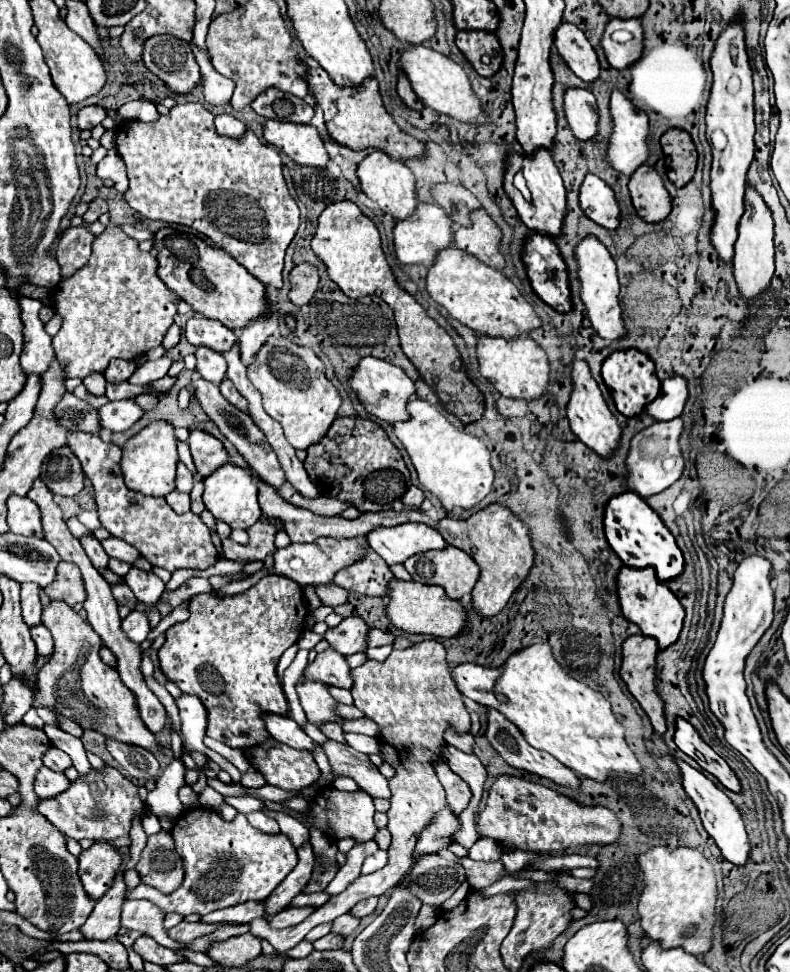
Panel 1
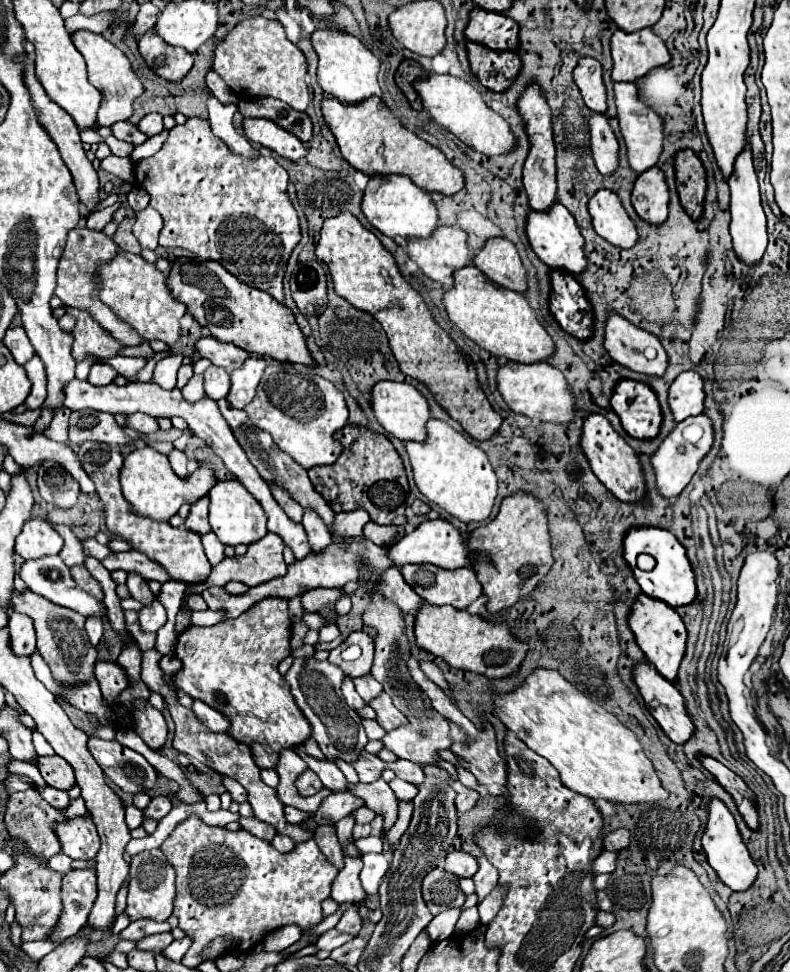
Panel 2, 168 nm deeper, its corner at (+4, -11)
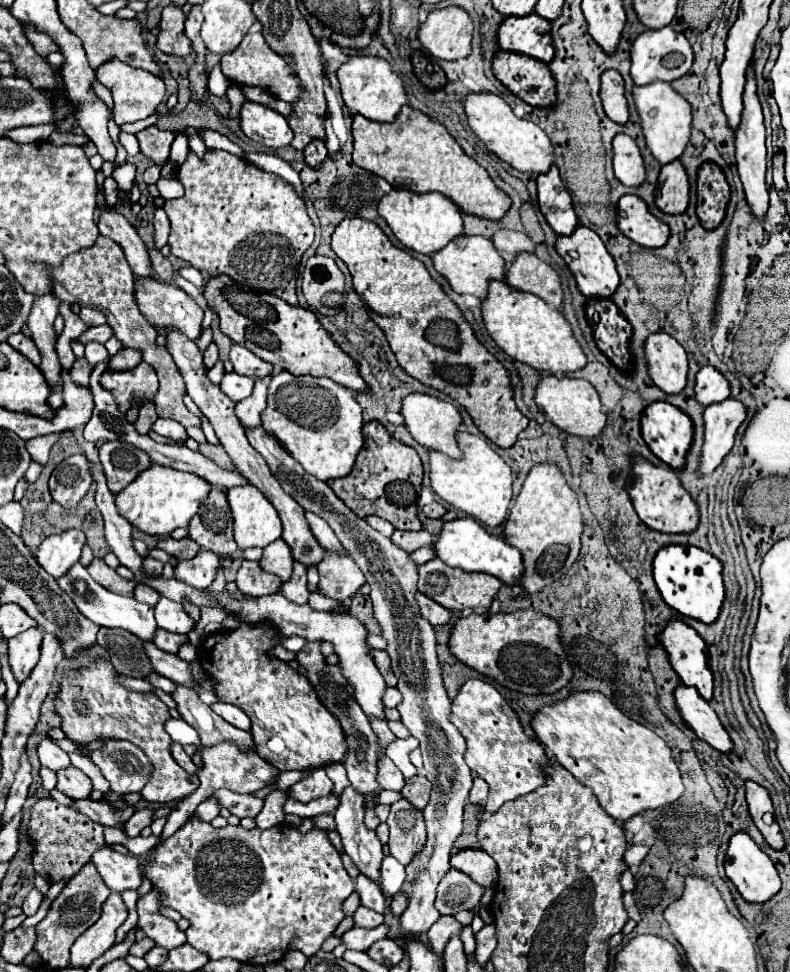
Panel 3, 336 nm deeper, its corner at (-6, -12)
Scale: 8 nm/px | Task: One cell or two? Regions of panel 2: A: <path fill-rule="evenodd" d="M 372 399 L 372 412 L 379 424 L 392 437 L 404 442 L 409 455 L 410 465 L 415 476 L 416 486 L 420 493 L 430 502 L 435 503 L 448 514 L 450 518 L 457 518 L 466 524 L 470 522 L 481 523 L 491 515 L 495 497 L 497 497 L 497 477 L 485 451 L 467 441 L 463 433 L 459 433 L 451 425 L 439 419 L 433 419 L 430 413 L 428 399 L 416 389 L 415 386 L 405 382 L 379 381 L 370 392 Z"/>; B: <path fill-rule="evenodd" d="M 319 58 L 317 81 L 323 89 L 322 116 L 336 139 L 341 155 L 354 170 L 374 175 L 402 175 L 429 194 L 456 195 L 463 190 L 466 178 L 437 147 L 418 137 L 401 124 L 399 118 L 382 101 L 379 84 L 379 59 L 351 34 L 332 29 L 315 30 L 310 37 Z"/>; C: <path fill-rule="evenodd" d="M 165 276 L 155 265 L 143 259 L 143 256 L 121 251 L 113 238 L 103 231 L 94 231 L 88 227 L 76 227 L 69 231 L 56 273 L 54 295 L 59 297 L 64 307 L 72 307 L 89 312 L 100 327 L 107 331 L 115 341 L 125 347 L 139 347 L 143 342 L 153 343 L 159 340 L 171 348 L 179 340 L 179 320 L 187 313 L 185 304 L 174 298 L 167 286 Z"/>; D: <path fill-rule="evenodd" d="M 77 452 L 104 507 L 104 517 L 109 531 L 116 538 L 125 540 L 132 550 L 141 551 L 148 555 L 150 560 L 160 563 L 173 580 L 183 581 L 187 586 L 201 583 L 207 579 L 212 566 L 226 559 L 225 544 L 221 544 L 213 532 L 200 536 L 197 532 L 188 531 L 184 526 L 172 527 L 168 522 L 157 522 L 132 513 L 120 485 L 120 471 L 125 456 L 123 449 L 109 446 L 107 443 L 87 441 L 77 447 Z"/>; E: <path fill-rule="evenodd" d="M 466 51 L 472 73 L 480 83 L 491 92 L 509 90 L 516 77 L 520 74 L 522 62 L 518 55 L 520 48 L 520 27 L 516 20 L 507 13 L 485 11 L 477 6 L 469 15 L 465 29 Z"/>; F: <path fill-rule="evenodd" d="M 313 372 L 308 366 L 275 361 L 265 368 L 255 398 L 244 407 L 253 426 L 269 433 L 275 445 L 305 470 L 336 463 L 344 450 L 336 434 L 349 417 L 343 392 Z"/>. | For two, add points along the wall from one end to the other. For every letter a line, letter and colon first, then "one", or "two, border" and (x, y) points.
A: two, border (431, 417), (425, 426), (425, 439), (422, 442), (415, 440), (406, 440), (404, 442)
B: two, border (325, 97), (333, 97), (343, 103), (359, 102), (373, 94), (381, 97)
C: two, border (120, 250), (97, 271), (97, 294), (121, 319), (133, 327), (143, 341)
D: two, border (202, 536), (201, 544), (204, 553), (212, 565)
E: two, border (468, 42), (479, 42), (493, 50), (512, 50), (517, 52)
F: one

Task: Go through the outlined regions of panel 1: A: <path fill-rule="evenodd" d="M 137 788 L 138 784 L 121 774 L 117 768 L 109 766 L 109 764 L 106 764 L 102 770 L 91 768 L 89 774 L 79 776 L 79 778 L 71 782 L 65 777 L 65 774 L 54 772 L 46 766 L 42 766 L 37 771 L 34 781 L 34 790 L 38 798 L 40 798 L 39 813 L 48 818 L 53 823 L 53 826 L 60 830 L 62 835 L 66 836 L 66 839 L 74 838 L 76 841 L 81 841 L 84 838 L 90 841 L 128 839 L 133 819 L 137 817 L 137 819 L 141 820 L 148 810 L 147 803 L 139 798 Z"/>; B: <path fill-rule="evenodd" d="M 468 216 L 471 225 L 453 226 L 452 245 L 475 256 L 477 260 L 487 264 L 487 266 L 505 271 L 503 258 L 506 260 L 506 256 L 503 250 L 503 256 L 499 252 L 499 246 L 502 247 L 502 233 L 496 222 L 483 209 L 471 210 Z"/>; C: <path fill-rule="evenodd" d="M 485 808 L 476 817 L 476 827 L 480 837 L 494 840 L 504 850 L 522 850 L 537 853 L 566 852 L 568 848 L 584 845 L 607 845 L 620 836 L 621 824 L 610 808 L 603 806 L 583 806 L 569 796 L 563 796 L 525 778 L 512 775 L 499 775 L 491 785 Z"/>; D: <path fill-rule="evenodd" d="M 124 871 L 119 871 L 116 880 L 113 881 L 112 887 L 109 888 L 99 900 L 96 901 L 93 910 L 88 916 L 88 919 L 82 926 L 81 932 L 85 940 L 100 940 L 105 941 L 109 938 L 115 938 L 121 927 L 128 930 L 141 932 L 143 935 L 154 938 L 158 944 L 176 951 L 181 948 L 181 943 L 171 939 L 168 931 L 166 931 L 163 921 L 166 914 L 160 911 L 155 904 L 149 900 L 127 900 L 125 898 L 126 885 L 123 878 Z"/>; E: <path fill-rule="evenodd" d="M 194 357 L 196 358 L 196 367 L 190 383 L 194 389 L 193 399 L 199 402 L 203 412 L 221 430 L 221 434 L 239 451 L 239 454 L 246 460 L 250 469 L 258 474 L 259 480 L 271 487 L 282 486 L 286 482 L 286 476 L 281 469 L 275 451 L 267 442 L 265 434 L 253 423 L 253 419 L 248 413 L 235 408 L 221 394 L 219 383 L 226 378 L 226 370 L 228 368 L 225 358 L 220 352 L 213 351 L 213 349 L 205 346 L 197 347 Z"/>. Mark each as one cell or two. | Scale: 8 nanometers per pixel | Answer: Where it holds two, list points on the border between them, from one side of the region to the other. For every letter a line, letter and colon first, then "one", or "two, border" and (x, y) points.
A: two, border (69, 782), (57, 795), (40, 799)
B: one
C: one
D: two, border (126, 899), (121, 904), (119, 917), (119, 923), (122, 926)
E: two, border (195, 369), (204, 379), (218, 385)

